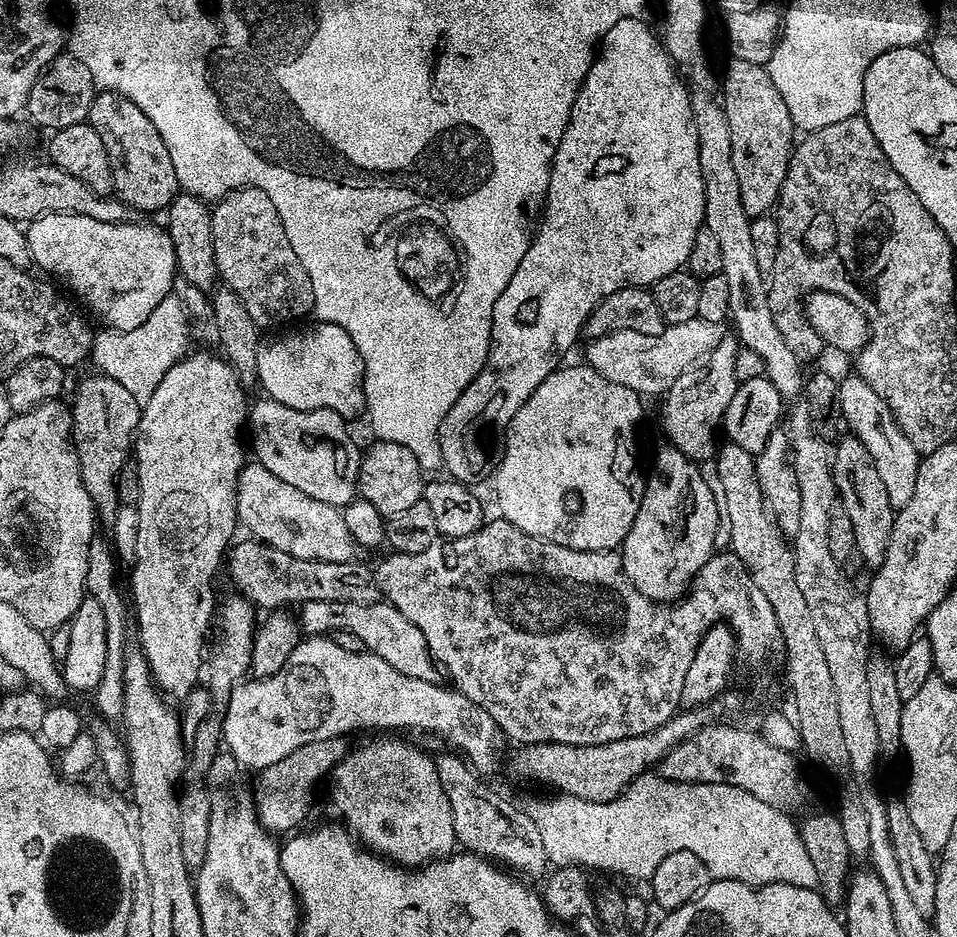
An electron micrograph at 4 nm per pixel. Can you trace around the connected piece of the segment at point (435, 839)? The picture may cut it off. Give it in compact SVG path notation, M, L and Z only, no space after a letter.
M368 744L365 748L349 751L332 770L332 804L341 816L343 827L373 856L381 857L397 866L415 870L453 855L458 841L454 834L454 820L446 790L438 778L435 761L423 756L416 748L404 744Z

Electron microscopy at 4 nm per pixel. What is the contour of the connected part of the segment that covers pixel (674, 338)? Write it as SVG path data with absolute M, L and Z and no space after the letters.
M699 318L690 322L678 322L664 327L662 334L634 334L634 330L618 330L602 338L591 341L587 346L588 367L598 370L602 378L618 382L640 393L641 397L656 396L667 393L674 382L689 368L700 363L708 353L726 338L724 324L706 322Z

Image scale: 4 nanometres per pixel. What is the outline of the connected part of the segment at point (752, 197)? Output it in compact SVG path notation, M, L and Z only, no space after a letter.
M729 59L728 69L722 76L724 96L722 103L724 113L730 122L730 150L734 154L734 170L738 174L738 190L742 190L742 210L746 210L748 217L766 216L775 209L777 200L780 199L780 187L786 178L788 160L792 157L794 139L794 125L790 118L790 110L786 110L786 102L782 102L782 94L774 90L774 82L770 82L767 67L754 62L742 62Z

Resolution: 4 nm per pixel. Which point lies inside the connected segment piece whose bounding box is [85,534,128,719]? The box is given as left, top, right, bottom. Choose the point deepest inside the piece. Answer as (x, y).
(108, 696)

